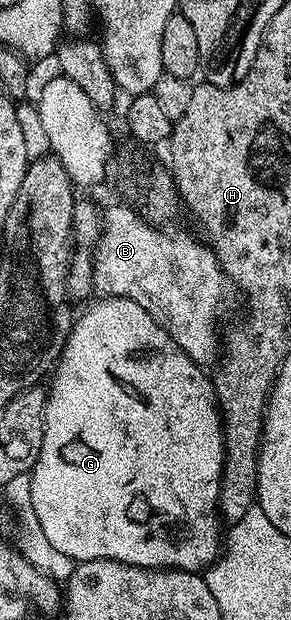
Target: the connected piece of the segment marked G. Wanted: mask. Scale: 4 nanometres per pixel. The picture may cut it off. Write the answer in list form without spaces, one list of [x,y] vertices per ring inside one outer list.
[[[99,296],[94,299],[83,310],[83,315],[74,319],[71,331],[67,337],[67,342],[63,346],[63,355],[53,367],[53,373],[50,375],[51,386],[47,390],[47,403],[45,404],[45,412],[43,413],[43,439],[41,440],[41,452],[37,456],[34,466],[31,468],[29,475],[29,489],[31,491],[31,503],[33,504],[33,512],[37,512],[37,524],[41,524],[41,532],[45,532],[49,544],[53,544],[53,548],[58,548],[61,552],[65,552],[65,556],[75,559],[76,563],[88,562],[89,560],[97,560],[98,558],[108,558],[114,562],[124,562],[130,566],[140,566],[146,570],[189,570],[192,572],[206,571],[207,567],[219,557],[221,553],[221,530],[219,534],[219,526],[221,527],[221,515],[219,512],[219,493],[221,492],[221,480],[223,479],[223,420],[219,412],[219,401],[215,395],[214,381],[209,377],[208,371],[200,366],[198,362],[187,355],[175,341],[169,336],[169,332],[165,332],[165,328],[161,328],[161,324],[157,324],[157,320],[153,320],[153,316],[149,316],[149,312],[145,312],[145,308],[141,308],[141,304],[133,304],[133,300],[128,298],[108,298]]]

